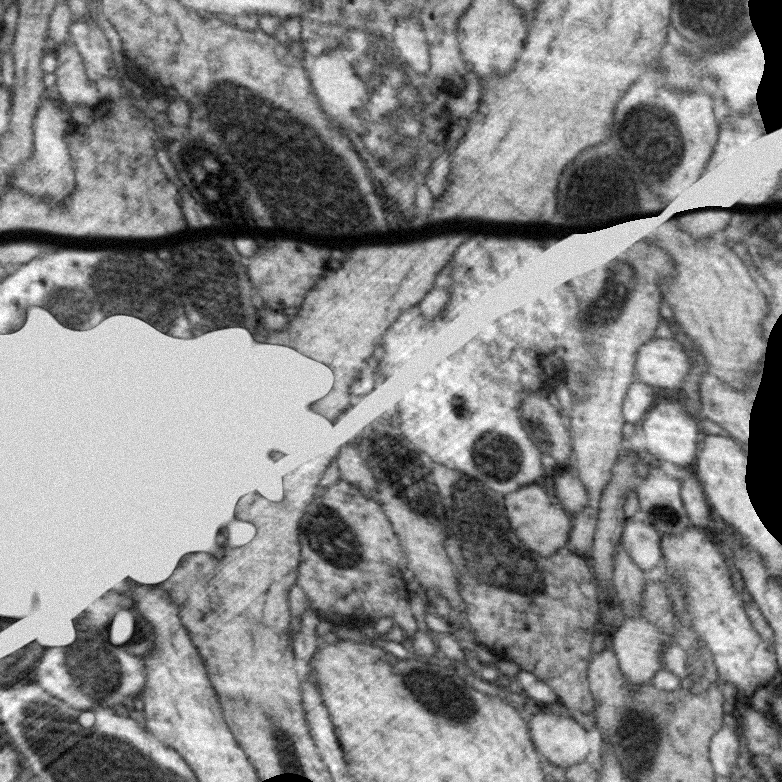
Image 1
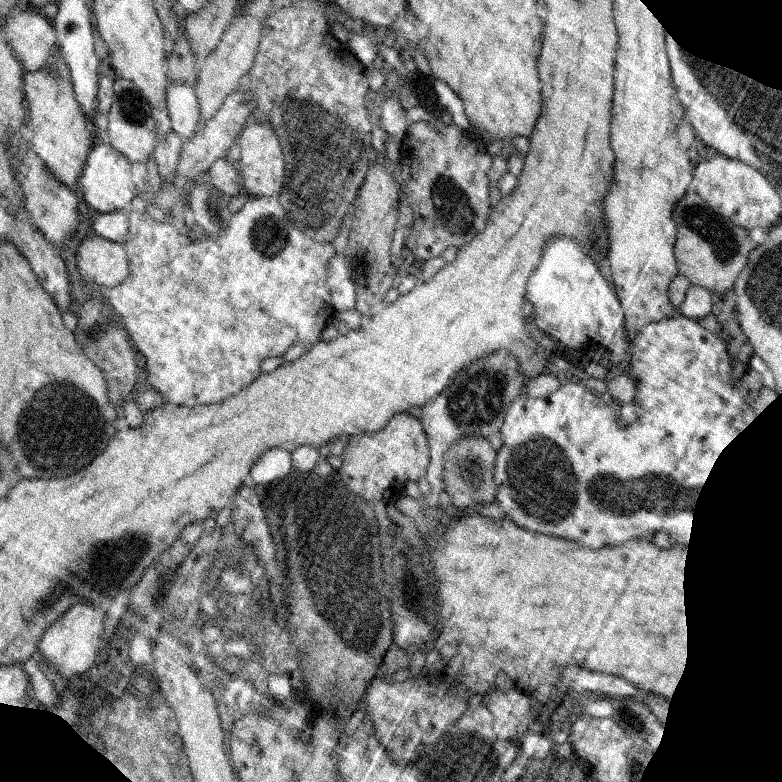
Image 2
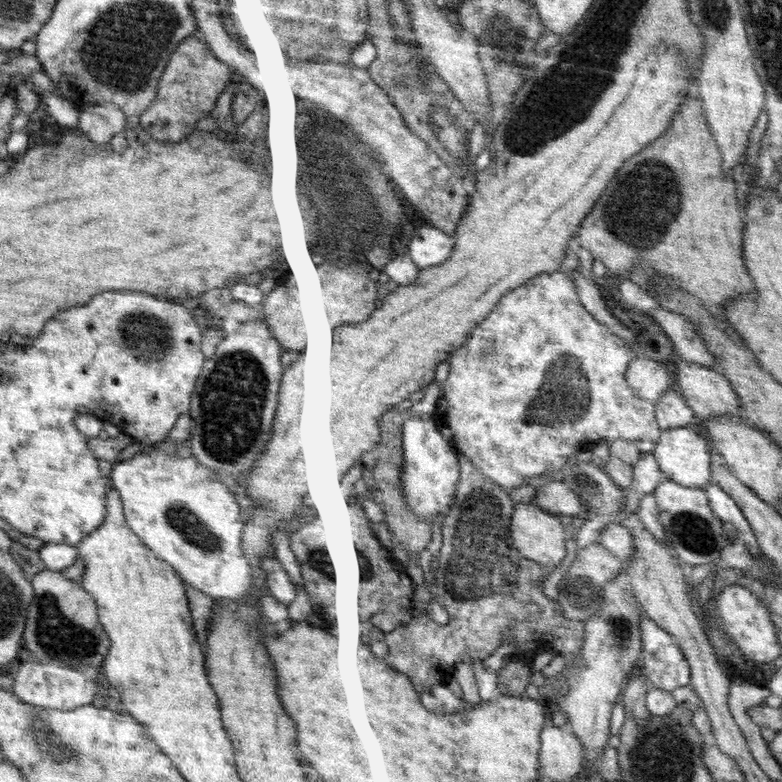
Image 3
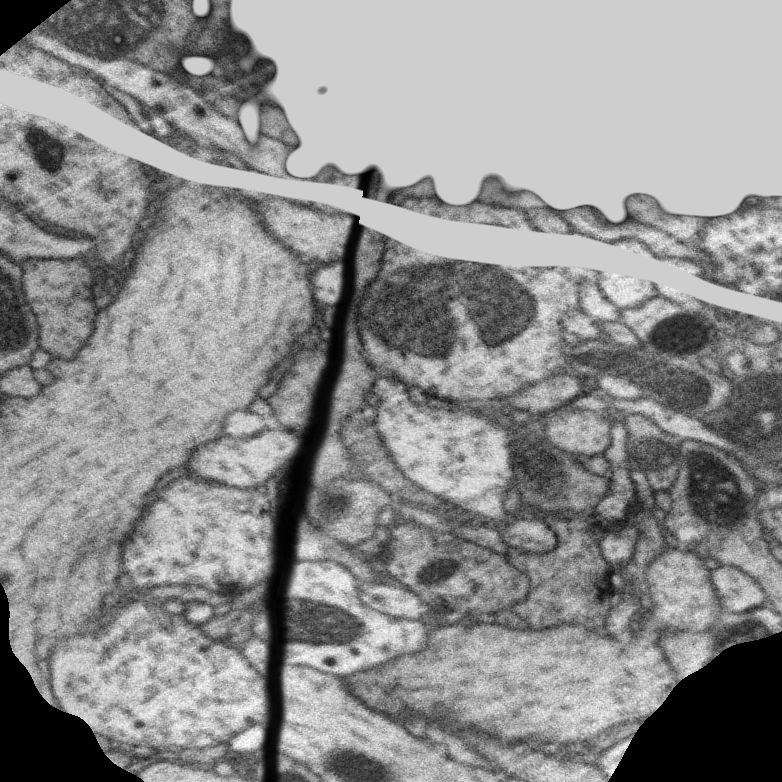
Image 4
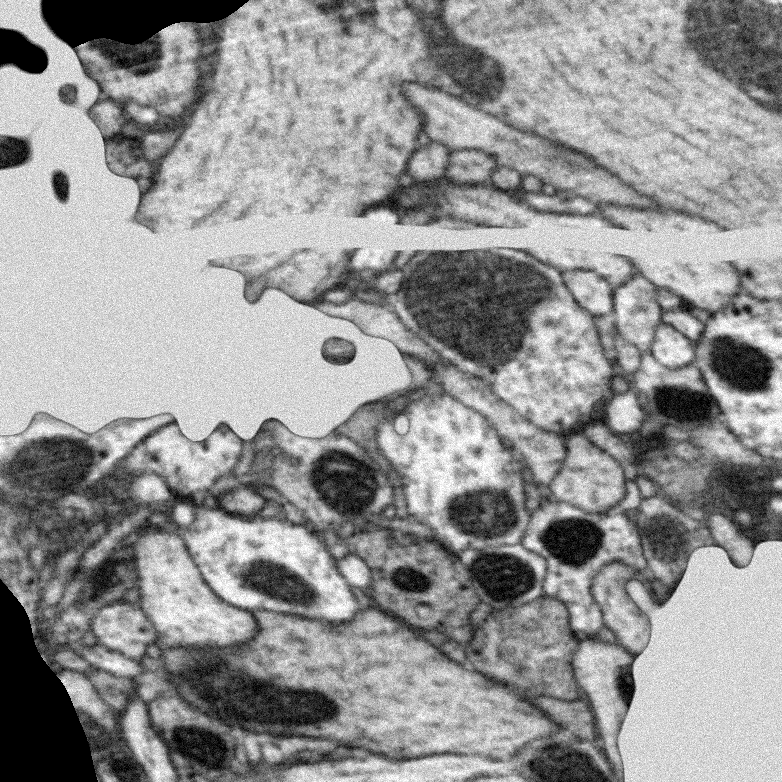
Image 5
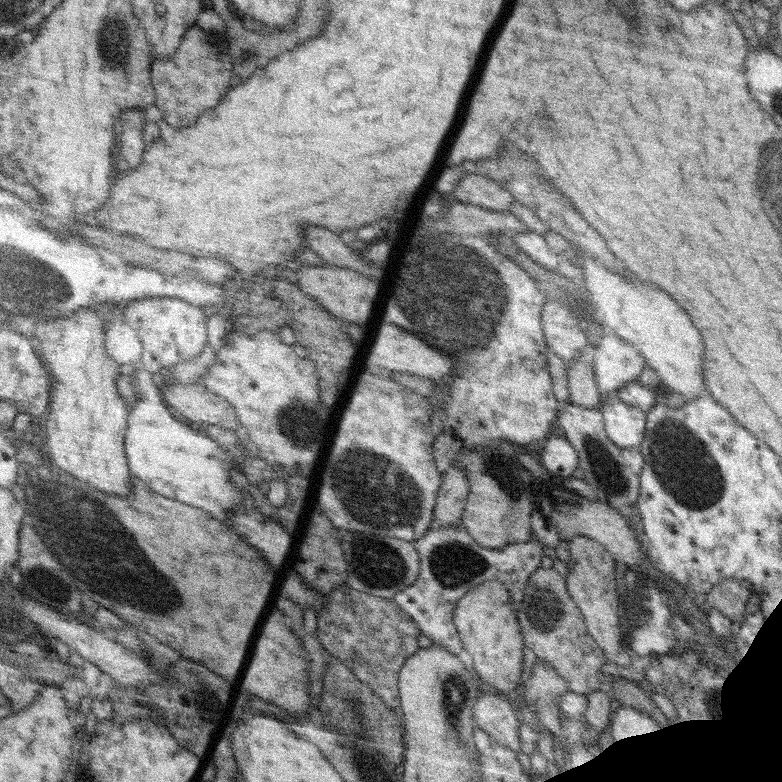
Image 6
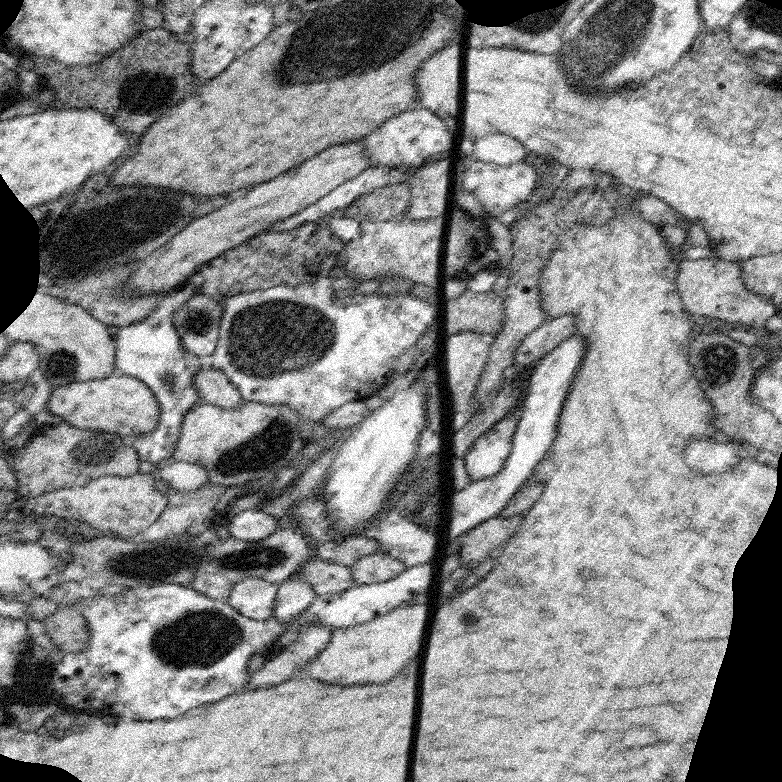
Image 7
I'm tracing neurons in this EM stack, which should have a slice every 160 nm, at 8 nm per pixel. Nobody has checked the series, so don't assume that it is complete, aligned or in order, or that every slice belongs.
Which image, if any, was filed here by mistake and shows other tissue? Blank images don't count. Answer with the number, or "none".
none

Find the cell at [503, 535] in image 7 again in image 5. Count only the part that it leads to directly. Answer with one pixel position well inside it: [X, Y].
[471, 166]

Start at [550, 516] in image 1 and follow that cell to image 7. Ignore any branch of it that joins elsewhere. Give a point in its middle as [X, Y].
[237, 446]

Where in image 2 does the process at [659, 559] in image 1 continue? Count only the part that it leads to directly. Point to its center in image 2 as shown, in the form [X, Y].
[183, 108]

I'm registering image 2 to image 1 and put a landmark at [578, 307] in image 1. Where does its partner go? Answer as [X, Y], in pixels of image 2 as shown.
[139, 330]

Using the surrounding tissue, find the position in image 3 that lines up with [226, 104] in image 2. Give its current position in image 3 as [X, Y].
[603, 571]

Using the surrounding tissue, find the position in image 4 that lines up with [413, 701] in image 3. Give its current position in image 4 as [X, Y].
[589, 632]

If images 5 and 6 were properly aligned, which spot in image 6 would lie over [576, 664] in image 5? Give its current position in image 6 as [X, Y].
[411, 671]

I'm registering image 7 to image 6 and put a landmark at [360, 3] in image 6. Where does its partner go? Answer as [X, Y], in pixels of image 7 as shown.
[736, 481]

